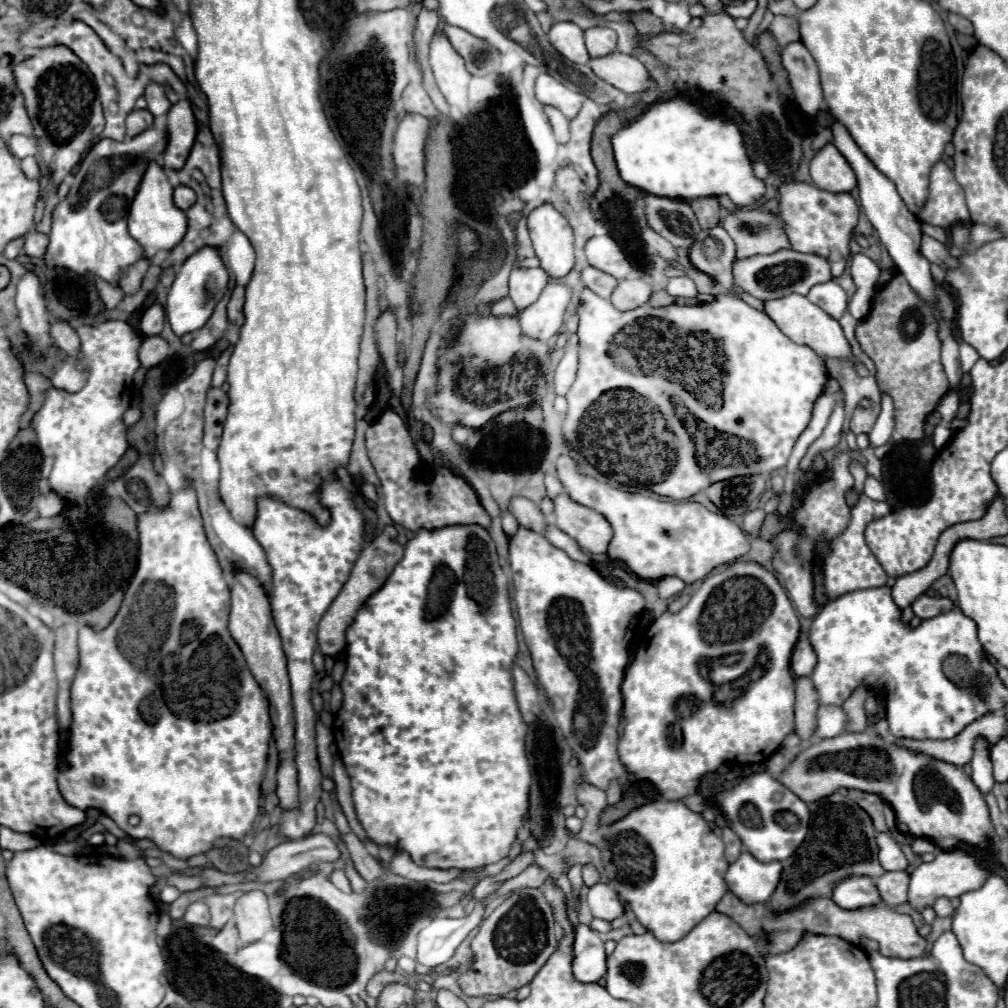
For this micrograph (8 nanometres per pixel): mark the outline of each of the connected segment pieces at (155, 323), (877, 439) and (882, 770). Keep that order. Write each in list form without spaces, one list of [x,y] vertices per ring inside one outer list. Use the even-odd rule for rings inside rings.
[[[152,304],[140,320],[140,330],[144,332],[144,336],[156,336],[162,332],[162,328],[164,328],[164,310],[160,304]]]
[[[884,392],[882,394],[882,412],[872,428],[872,432],[868,434],[870,436],[870,444],[876,448],[876,446],[882,446],[888,442],[890,434],[894,430],[894,408],[892,408],[892,398]]]
[[[842,732],[836,738],[814,742],[788,764],[778,782],[788,786],[806,804],[826,798],[838,788],[874,792],[892,804],[898,822],[904,822],[916,838],[930,838],[944,850],[960,844],[990,846],[992,822],[988,806],[982,792],[962,768],[900,748],[876,734]]]

